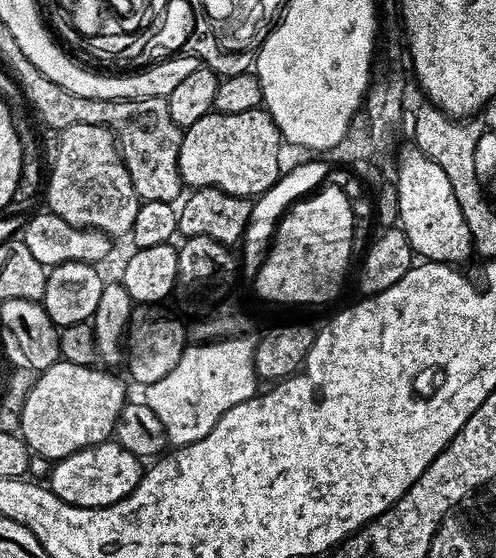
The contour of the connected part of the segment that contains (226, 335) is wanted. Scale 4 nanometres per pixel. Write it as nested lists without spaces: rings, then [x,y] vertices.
[[[215,312],[208,314],[213,316],[198,321],[193,328],[191,325],[184,342],[182,358],[178,358],[174,370],[170,370],[170,374],[166,374],[159,382],[147,385],[143,389],[142,402],[150,406],[150,410],[154,410],[154,414],[166,430],[169,445],[177,448],[198,442],[198,438],[206,438],[206,434],[210,434],[210,430],[218,426],[218,418],[222,418],[226,410],[238,406],[238,402],[246,402],[258,392],[258,377],[255,370],[257,333],[252,333],[252,324],[242,313]]]

